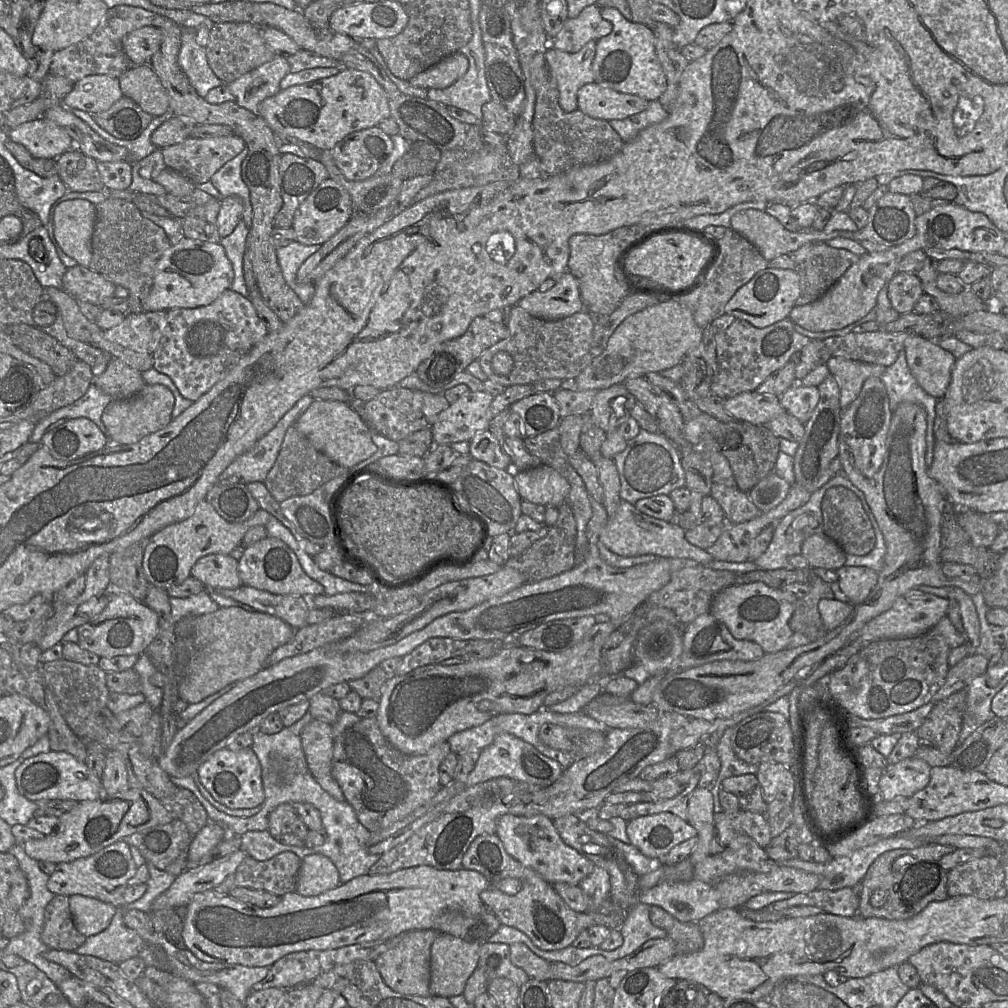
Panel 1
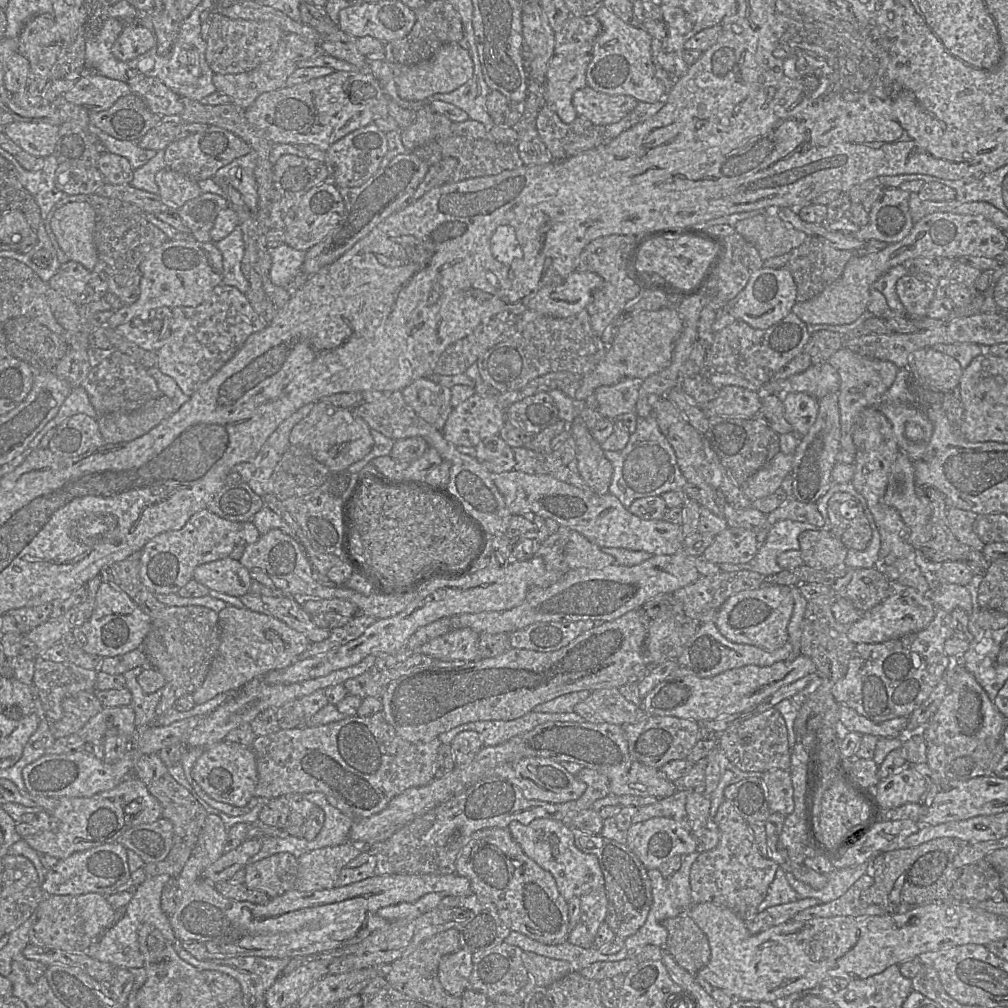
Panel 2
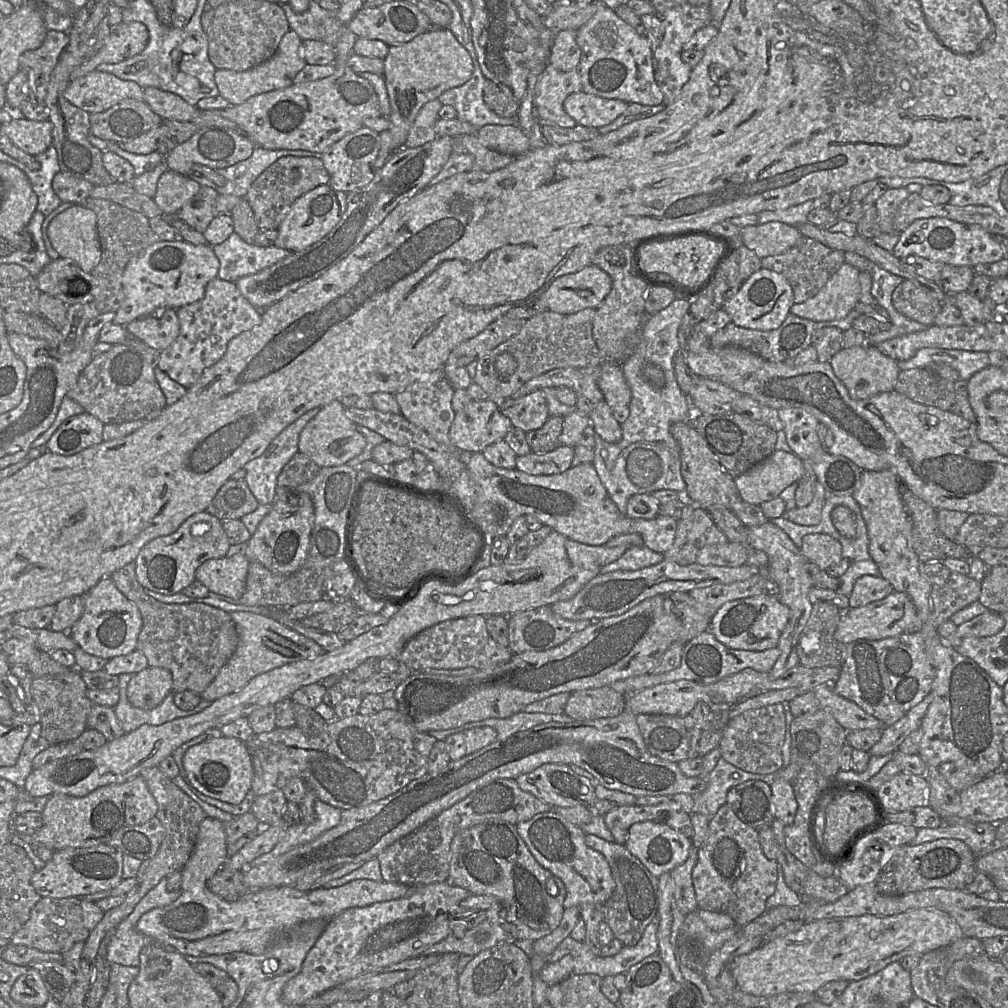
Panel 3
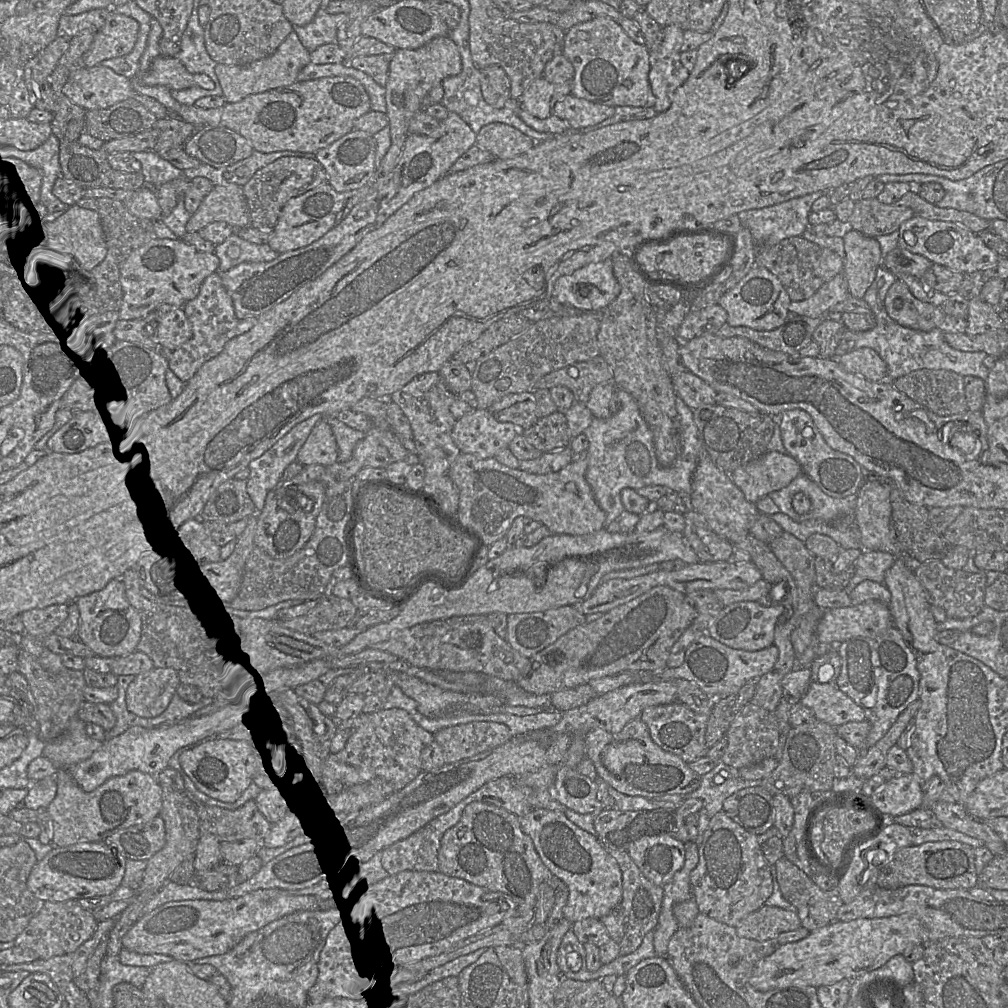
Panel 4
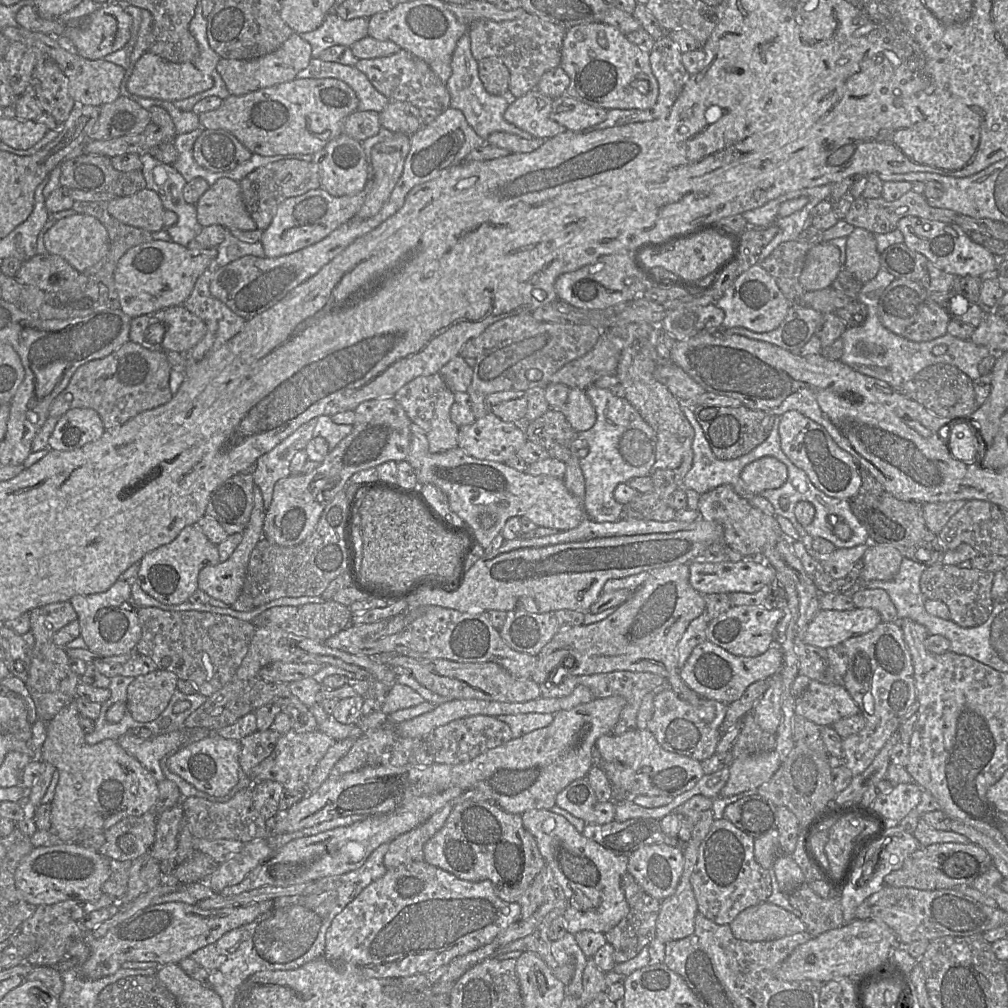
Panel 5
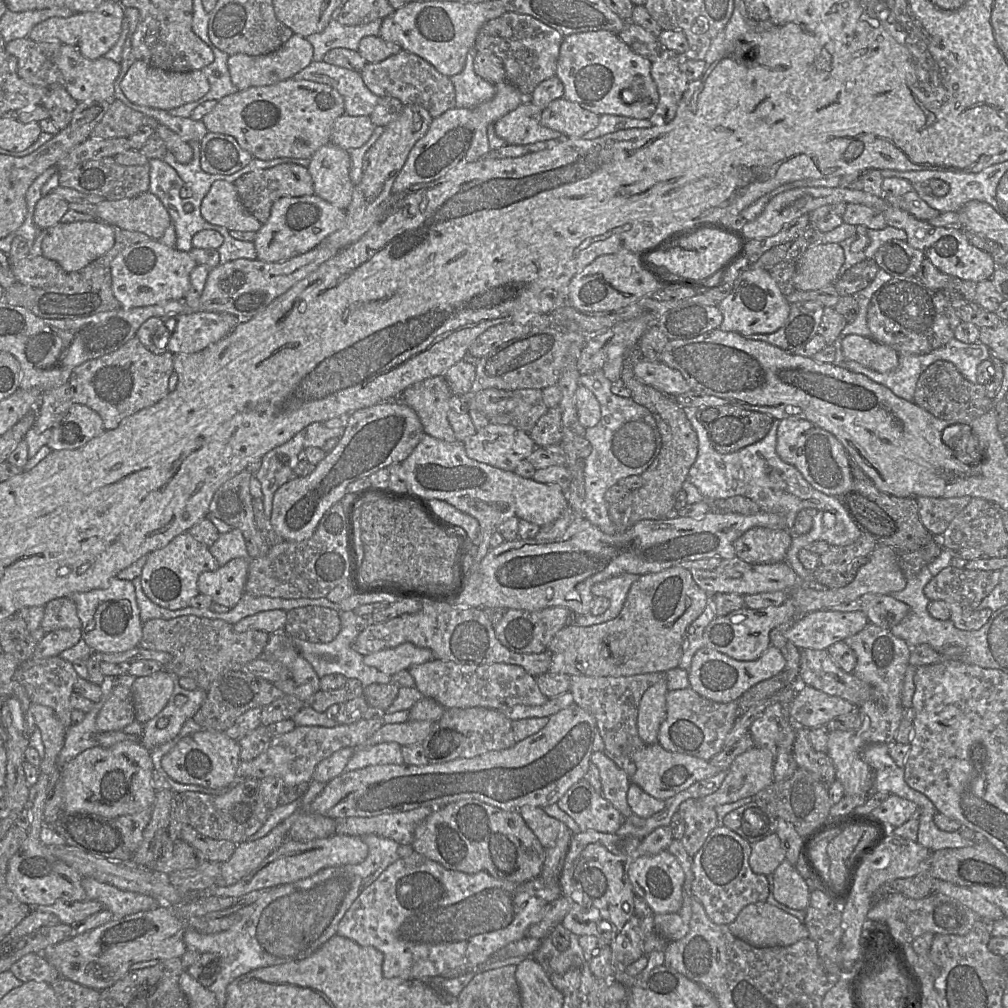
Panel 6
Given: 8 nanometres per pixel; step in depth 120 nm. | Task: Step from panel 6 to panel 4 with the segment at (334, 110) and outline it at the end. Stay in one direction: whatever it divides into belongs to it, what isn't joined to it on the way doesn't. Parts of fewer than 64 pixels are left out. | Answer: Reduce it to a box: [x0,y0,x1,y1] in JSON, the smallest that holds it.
[177,76,371,153]

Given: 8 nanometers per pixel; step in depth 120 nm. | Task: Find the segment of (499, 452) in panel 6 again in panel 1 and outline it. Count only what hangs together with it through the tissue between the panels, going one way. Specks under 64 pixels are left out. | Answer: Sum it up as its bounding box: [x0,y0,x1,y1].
[431,391,494,445]

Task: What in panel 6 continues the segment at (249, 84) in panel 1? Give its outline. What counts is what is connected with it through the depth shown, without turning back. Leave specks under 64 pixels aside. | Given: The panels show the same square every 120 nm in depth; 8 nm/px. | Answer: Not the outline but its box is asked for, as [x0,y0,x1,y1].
[227,34,313,91]

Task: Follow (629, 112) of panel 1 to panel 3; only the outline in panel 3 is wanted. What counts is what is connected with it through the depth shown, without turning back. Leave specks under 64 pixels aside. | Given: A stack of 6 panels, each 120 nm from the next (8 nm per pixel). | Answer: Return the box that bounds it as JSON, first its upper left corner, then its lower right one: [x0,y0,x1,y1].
[564,91,629,128]

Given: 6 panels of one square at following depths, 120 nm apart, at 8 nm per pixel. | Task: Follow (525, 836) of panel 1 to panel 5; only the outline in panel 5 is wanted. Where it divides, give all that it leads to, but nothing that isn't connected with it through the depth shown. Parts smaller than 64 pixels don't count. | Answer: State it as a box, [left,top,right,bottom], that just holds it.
[521,810,629,935]

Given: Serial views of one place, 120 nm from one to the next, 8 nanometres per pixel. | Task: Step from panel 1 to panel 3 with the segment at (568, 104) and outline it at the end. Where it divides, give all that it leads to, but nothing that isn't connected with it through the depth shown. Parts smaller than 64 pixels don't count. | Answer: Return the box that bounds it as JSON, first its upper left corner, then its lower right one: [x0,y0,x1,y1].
[534,64,582,128]

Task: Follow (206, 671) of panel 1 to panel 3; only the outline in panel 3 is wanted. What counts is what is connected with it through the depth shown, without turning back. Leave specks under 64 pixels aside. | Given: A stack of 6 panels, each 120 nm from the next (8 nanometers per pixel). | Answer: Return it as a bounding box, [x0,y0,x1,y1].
[200,612,324,701]

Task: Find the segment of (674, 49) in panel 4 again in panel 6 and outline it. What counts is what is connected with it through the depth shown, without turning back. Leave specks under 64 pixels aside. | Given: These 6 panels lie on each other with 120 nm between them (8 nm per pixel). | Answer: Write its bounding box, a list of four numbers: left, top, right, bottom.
[649,49,688,126]

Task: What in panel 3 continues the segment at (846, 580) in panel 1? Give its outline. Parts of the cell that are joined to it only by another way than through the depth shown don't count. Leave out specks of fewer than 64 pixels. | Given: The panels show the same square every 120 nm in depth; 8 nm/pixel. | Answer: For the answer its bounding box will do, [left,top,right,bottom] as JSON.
[849,575,892,608]

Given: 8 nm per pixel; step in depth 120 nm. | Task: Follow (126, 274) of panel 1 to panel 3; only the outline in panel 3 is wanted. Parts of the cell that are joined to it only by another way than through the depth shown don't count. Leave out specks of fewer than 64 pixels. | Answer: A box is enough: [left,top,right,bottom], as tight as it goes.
[75,197,161,313]

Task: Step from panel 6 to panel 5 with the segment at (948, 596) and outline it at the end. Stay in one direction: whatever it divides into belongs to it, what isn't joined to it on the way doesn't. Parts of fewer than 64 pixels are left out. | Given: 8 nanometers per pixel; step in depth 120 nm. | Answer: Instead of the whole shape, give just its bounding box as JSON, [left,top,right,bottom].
[920,563,994,628]

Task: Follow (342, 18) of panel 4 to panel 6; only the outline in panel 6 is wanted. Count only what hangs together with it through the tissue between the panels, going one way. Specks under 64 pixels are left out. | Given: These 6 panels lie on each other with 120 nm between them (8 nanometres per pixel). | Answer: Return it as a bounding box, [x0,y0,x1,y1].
[306,18,382,61]

